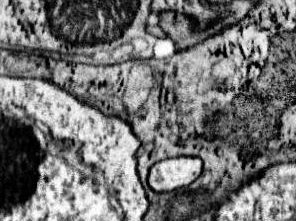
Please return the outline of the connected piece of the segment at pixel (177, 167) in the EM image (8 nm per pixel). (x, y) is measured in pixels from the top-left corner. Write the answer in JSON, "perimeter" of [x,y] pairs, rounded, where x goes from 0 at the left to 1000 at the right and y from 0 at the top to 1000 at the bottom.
{"perimeter":[[[645,706],[544,724],[503,769],[503,842],[517,869],[584,869],[639,842],[679,787],[679,724]]]}

